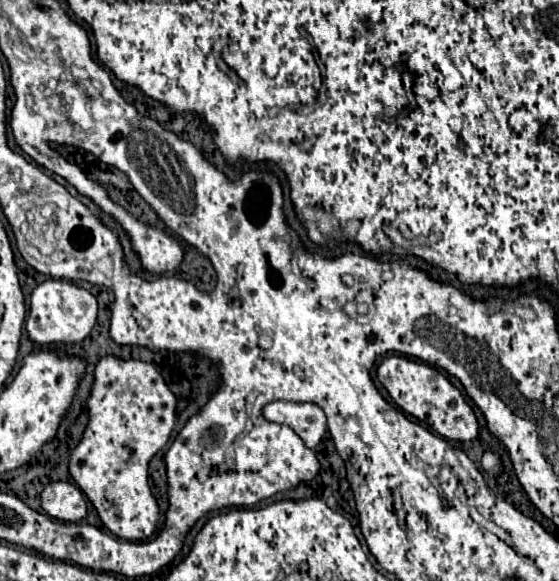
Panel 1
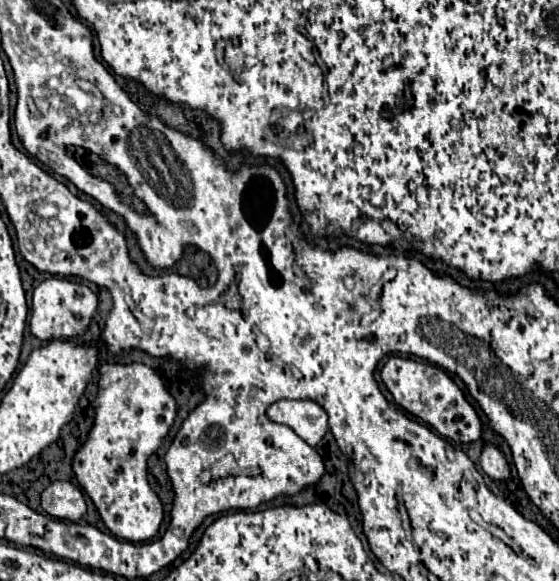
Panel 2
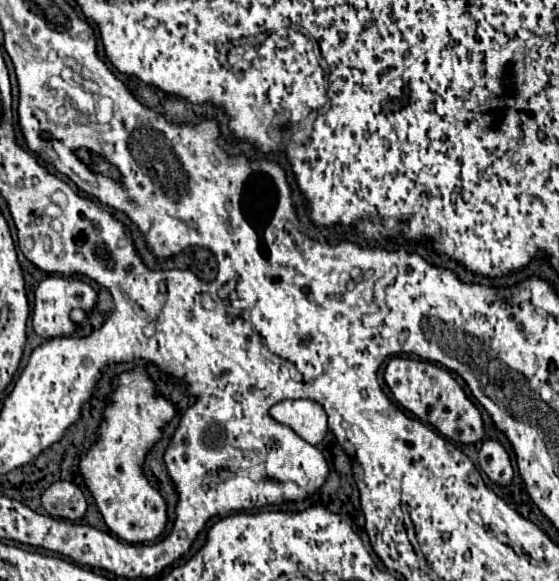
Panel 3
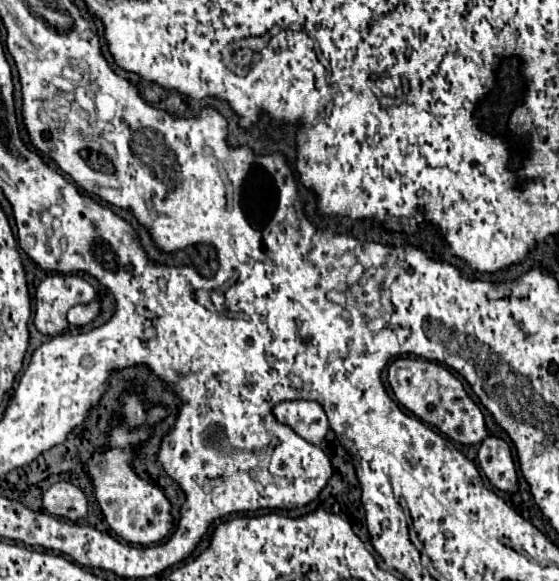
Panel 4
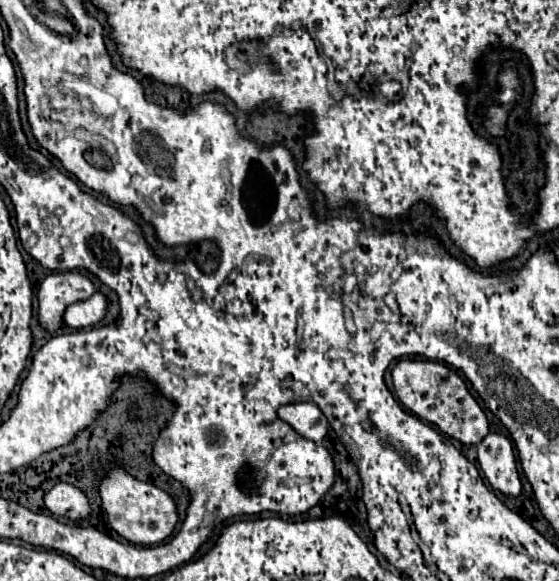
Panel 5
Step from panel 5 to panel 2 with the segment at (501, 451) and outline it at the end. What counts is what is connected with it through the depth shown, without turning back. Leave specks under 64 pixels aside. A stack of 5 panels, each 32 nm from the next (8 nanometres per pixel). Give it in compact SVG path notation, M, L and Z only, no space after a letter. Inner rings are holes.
M494 444L484 446L484 452L480 456L480 466L494 480L504 480L510 474L504 454Z

